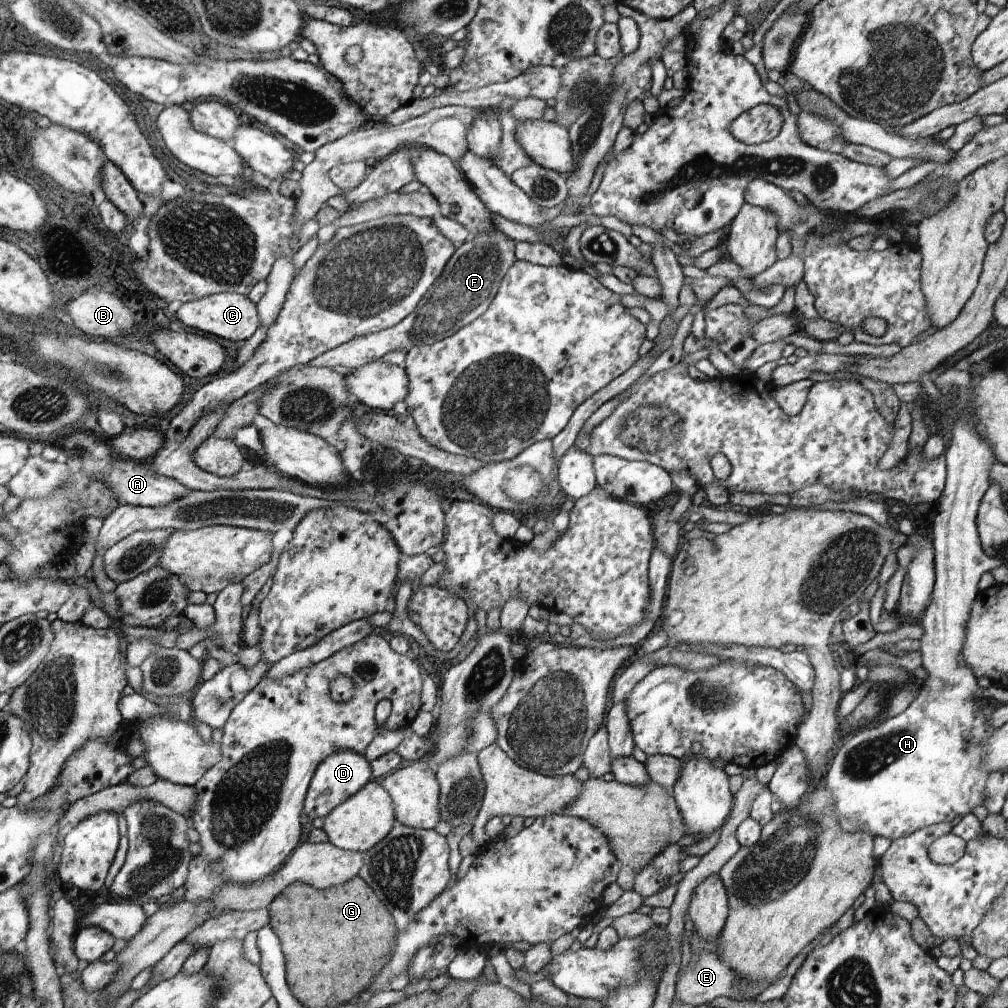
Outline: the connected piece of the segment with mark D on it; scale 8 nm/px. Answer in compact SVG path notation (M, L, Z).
M352 750L333 752L323 763L319 764L318 770L311 780L304 812L312 819L326 818L336 807L344 804L356 792L362 791L364 785L370 782L370 778L372 778L370 762L364 758L364 754L356 754Z

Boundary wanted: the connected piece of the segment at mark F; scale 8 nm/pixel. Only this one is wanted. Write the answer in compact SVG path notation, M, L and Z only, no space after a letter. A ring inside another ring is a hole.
M497 229L482 234L471 235L447 262L447 268L424 295L419 306L406 316L400 324L386 328L371 335L358 336L323 355L311 360L310 366L356 369L364 364L381 359L384 354L394 350L407 350L415 346L438 343L454 336L460 328L474 323L495 300L507 272L514 266L516 241L508 238Z

